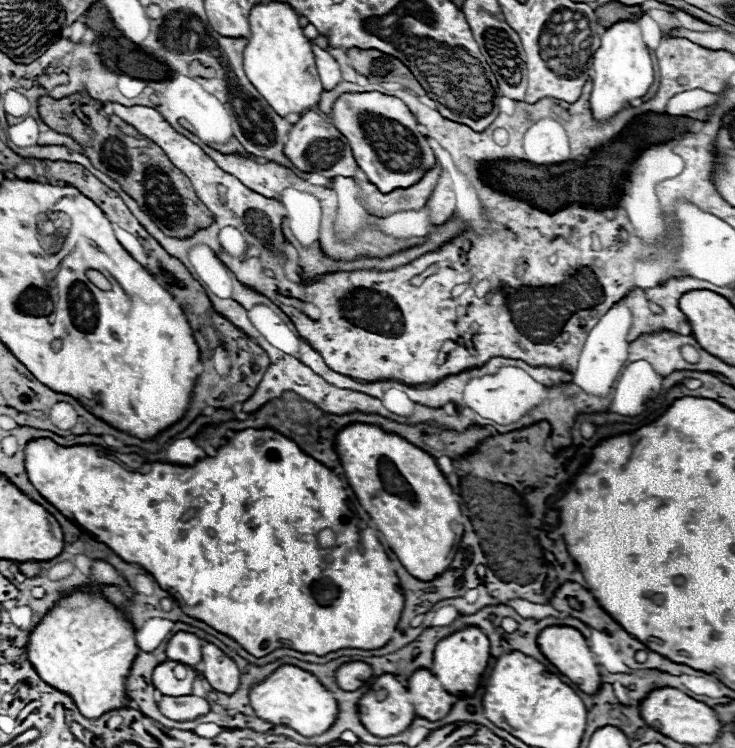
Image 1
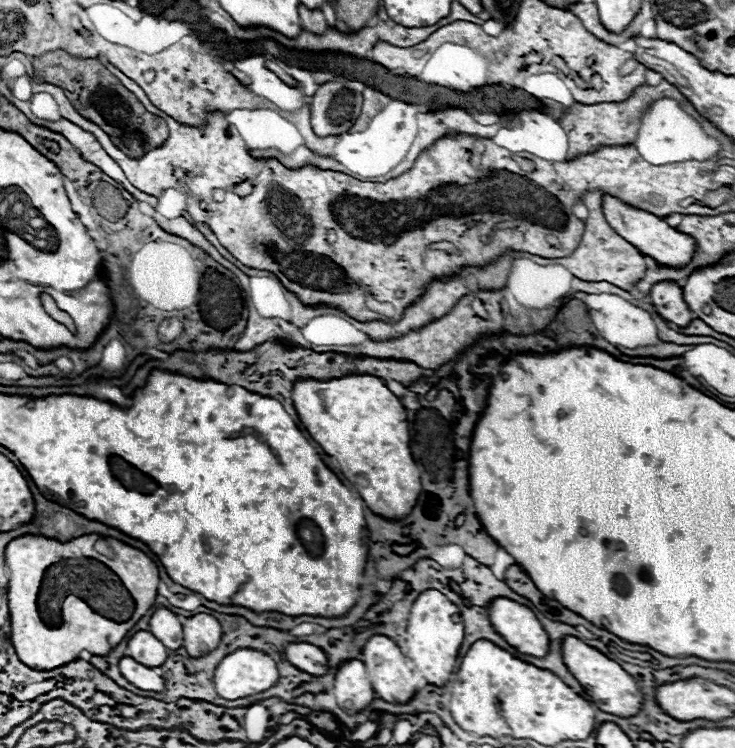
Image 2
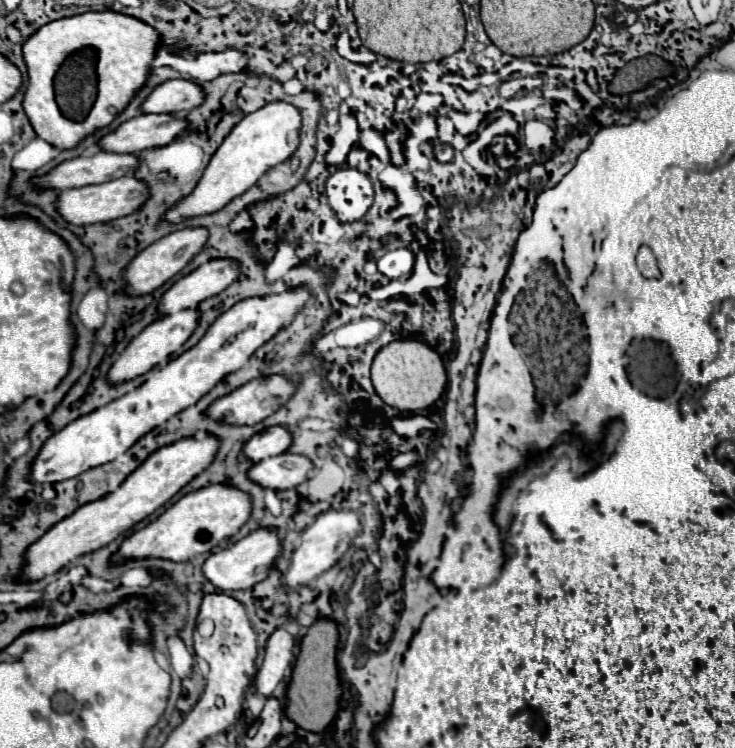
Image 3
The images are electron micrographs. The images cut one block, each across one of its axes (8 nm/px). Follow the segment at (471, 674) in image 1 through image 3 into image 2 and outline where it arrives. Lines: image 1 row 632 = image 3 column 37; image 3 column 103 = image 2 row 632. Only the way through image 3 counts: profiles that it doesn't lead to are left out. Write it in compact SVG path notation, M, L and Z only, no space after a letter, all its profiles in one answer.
M426 590L412 604L406 628L406 656L412 662L412 668L418 670L432 686L444 686L454 670L458 650L464 640L464 626L452 618L458 612L460 608L438 590Z

